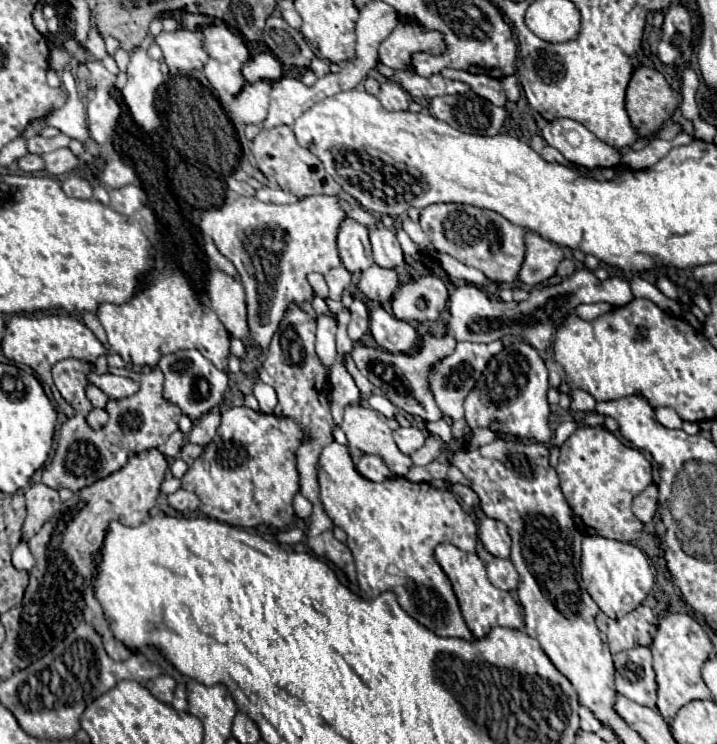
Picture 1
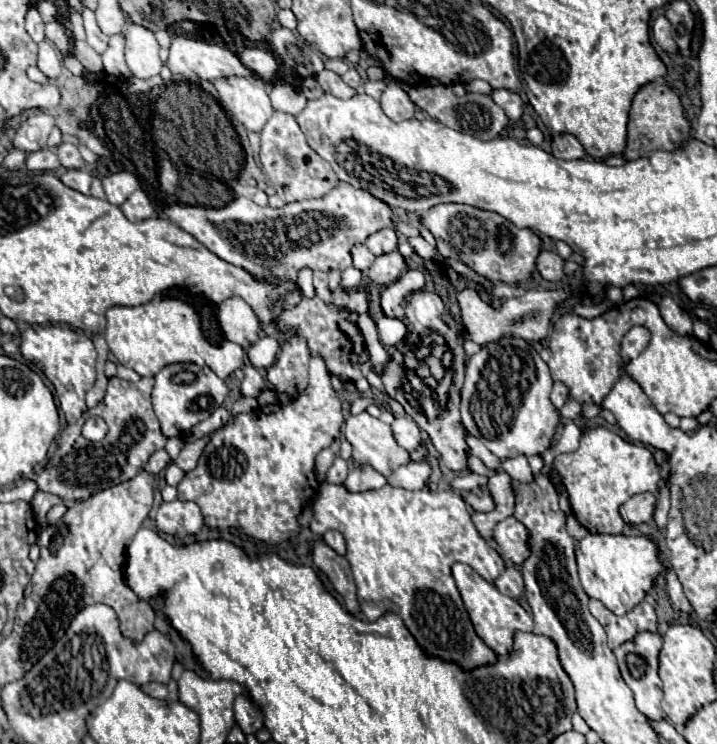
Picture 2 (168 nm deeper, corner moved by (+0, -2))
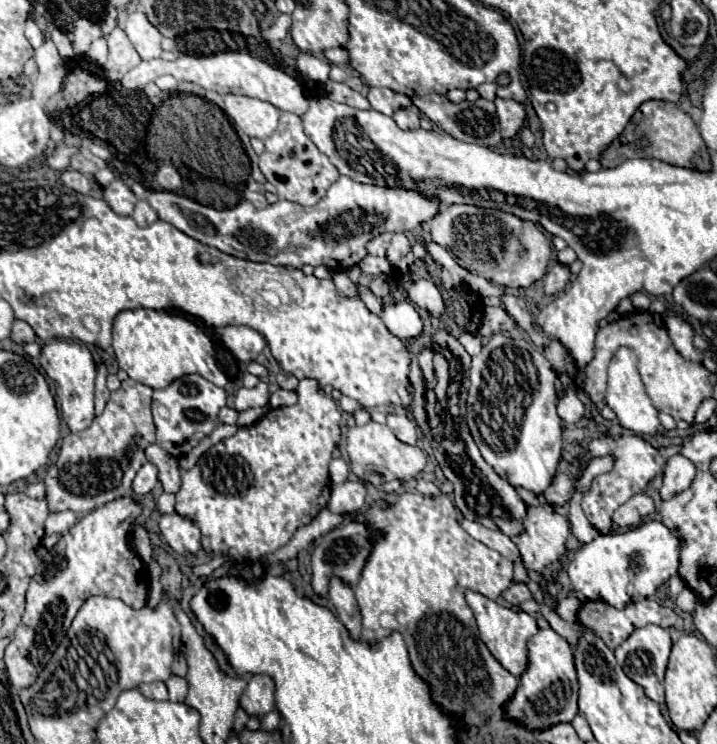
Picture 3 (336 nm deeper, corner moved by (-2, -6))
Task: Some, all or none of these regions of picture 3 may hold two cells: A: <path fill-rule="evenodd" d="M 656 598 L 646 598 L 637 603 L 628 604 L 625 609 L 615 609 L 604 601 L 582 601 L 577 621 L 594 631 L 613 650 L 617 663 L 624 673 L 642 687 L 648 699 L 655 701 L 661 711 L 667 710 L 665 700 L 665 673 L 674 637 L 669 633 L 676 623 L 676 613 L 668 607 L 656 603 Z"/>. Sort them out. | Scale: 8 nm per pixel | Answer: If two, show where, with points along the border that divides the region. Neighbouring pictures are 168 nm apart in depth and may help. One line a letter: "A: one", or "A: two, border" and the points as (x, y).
A: two, border (670, 629), (665, 629), (655, 623), (639, 626), (613, 650)

